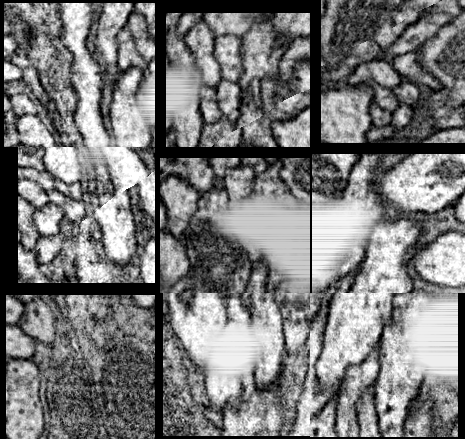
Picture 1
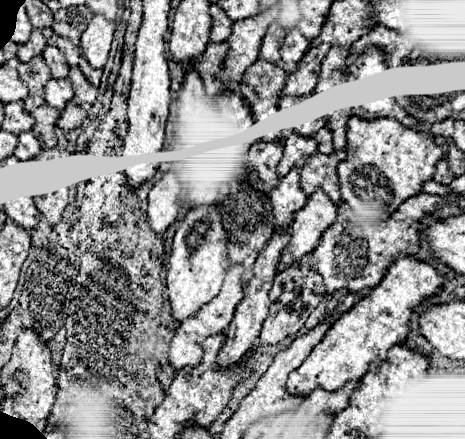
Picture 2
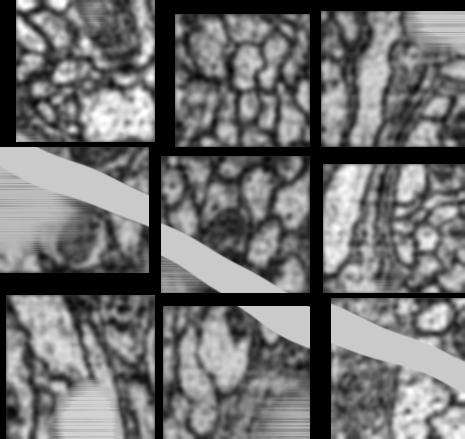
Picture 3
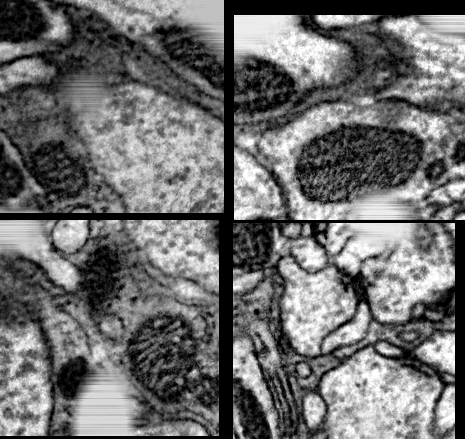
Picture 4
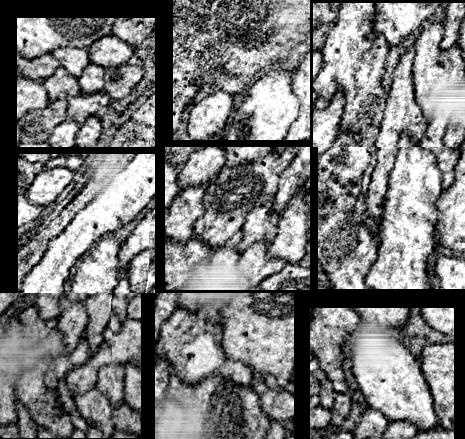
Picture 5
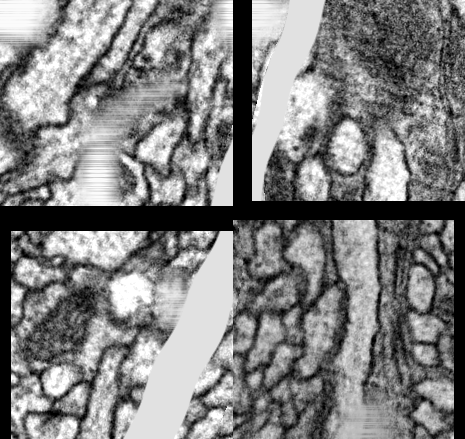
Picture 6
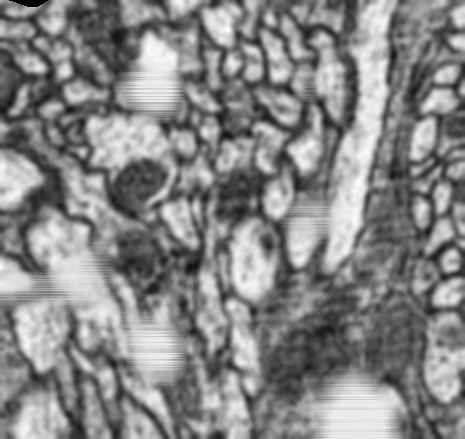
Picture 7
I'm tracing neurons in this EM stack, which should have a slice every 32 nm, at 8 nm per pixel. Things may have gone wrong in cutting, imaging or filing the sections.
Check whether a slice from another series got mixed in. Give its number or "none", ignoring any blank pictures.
4

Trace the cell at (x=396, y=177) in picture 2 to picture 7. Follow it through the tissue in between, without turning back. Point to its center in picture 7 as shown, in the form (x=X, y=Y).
(x=142, y=164)

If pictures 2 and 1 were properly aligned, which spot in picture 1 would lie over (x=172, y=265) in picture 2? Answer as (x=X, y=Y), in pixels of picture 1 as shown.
(x=176, y=319)

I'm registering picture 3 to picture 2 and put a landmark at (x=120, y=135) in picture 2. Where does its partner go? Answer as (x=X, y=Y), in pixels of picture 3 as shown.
(x=355, y=240)

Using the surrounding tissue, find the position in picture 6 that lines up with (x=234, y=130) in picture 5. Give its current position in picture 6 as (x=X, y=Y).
(x=318, y=139)

